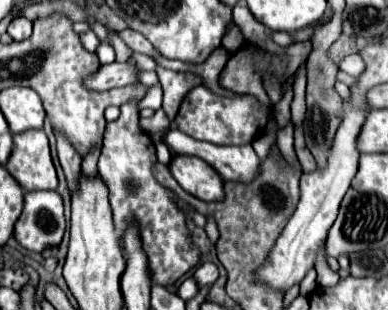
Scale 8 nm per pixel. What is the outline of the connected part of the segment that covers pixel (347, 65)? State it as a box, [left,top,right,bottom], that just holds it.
[341,55,363,77]

